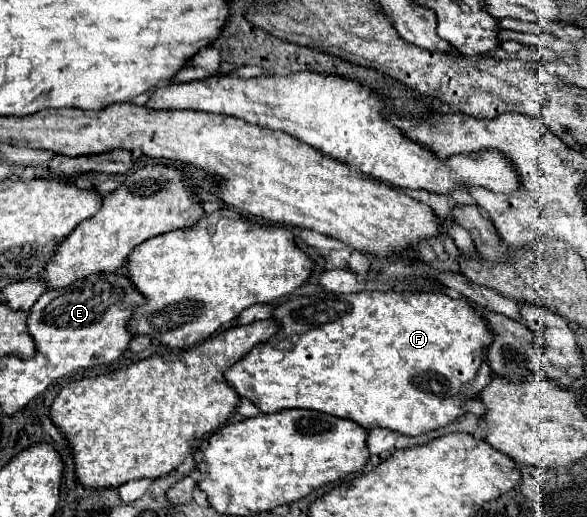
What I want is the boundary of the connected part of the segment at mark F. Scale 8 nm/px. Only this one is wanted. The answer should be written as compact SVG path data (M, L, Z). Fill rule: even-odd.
M362 290L356 294L326 294L326 296L288 296L284 304L278 304L274 312L274 320L280 322L280 332L272 336L270 340L258 344L252 352L248 352L240 362L236 362L232 368L226 370L226 380L236 388L236 392L242 398L248 398L264 412L280 412L280 410L290 410L290 408L308 408L308 410L320 410L324 414L332 414L338 418L348 418L358 422L366 430L374 428L388 428L406 436L420 436L430 430L444 428L452 422L456 422L460 416L466 414L464 404L468 400L478 398L478 392L486 388L492 380L492 370L490 362L486 358L488 348L494 340L490 328L486 326L486 320L482 314L476 312L474 306L468 304L468 300L452 300L446 294L440 292L378 292L378 290Z

